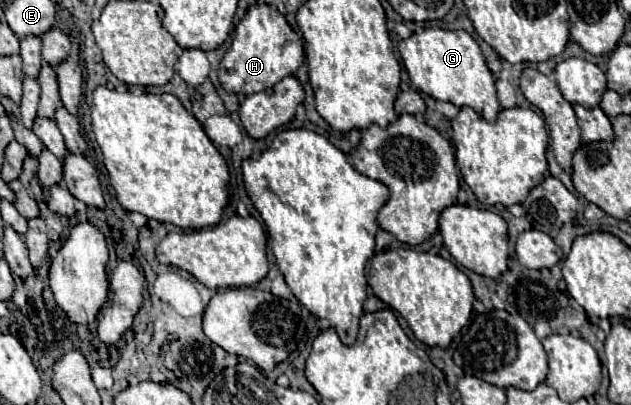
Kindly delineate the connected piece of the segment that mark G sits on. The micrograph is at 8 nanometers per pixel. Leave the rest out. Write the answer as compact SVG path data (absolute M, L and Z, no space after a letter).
M441 28L417 30L407 40L399 42L399 52L411 82L421 92L433 96L435 100L451 102L455 106L471 106L489 122L497 120L501 104L495 96L495 80L491 70L487 68L479 44L471 38L469 32L465 30L451 32Z

